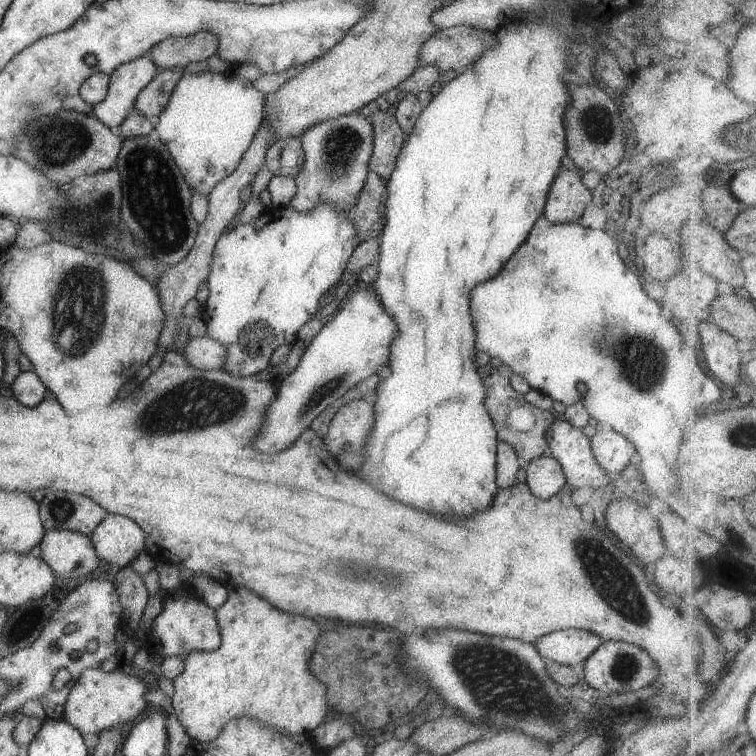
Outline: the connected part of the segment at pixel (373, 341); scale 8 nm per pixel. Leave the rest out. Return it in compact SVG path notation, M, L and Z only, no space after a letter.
M373 290L355 292L345 306L342 302L323 322L309 346L304 348L298 365L278 381L274 399L264 410L257 440L251 444L253 450L273 454L287 448L326 406L387 362L385 358L389 342L395 336L395 322L385 314Z

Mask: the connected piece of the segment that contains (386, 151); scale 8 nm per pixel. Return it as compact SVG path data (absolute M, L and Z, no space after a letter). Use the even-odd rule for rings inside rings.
M387 111L374 112L368 119L372 126L372 153L368 169L387 182L405 134Z

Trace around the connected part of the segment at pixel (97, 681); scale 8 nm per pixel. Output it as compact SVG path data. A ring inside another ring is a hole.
M120 668L108 673L97 669L83 669L66 696L63 720L81 734L97 736L100 730L133 720L137 714L143 712L152 698L149 691L150 688L141 679L123 674Z

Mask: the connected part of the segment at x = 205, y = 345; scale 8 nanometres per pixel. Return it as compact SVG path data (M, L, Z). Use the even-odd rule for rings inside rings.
M205 335L193 337L184 348L183 358L194 369L206 371L219 369L225 358L225 347Z

